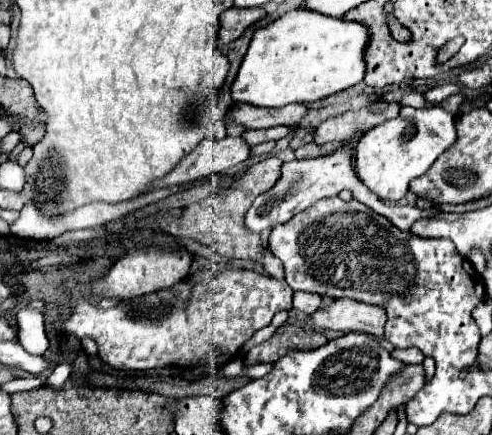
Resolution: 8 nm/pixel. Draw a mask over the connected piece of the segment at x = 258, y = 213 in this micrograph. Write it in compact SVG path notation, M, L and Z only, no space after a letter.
M355 132L355 136L351 140L343 142L341 148L337 148L335 152L331 152L327 156L285 162L283 170L281 170L281 178L275 182L275 186L253 200L253 206L249 208L249 212L245 216L247 228L253 230L253 232L261 232L265 228L275 228L277 224L287 222L291 216L295 216L297 212L303 212L305 208L309 208L317 200L329 198L329 196L337 196L341 190L351 190L353 192L353 200L369 206L377 214L385 216L391 224L395 224L401 230L409 230L419 216L435 214L435 210L421 210L421 208L415 208L415 206L399 206L399 204L397 206L387 206L385 202L377 200L377 196L373 196L365 188L365 184L361 184L357 180L357 176L353 172L353 158L355 158L355 146L357 146L357 142L359 142L359 138L363 134L365 132Z

